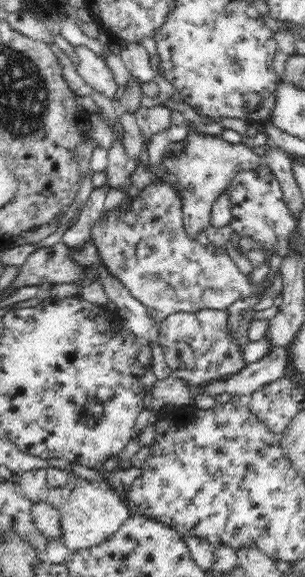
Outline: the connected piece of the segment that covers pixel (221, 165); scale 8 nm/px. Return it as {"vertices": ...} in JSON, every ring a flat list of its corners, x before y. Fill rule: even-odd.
{"vertices":[[189,133,186,147,183,152,175,157,171,152,166,153,162,165,157,170,157,175,146,173,144,166,139,166,130,176,132,182,131,194,134,196,147,184,156,179,168,182,180,193,182,197,182,215,186,232,193,239,197,234,209,226,211,222,211,207,217,197,225,192,242,170,255,170,263,167,264,159,255,153,254,149,243,143,231,144,221,139,218,135,205,135]]}

